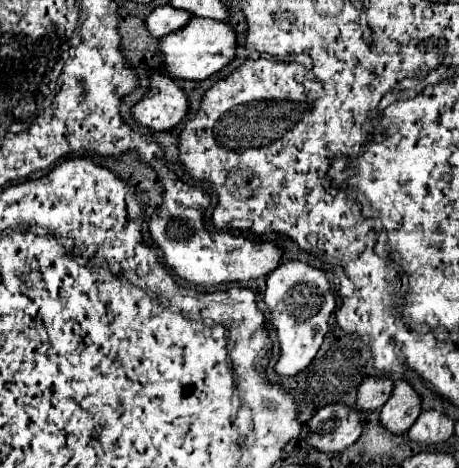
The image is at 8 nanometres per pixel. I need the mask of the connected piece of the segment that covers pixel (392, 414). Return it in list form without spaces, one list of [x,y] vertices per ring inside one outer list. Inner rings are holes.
[[[396,381],[390,399],[380,411],[380,421],[390,433],[402,435],[416,421],[420,411],[420,395],[414,387],[408,381]]]

